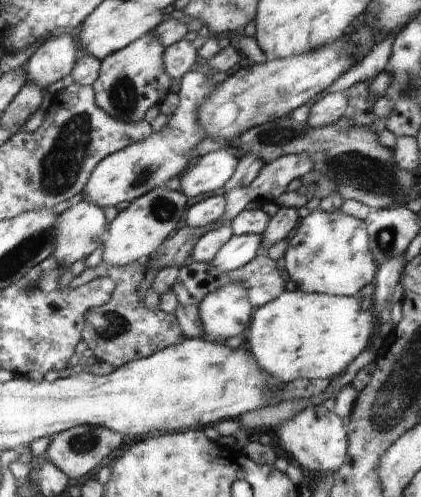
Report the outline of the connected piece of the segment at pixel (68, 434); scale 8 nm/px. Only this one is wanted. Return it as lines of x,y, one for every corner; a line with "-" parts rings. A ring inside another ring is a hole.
80,424
72,429
59,433
56,438
50,440
43,459
54,464
62,470
68,479
76,480
84,478
90,470
94,470
112,450
116,450
122,442
122,434
114,430
107,430
104,426
92,426
92,424

